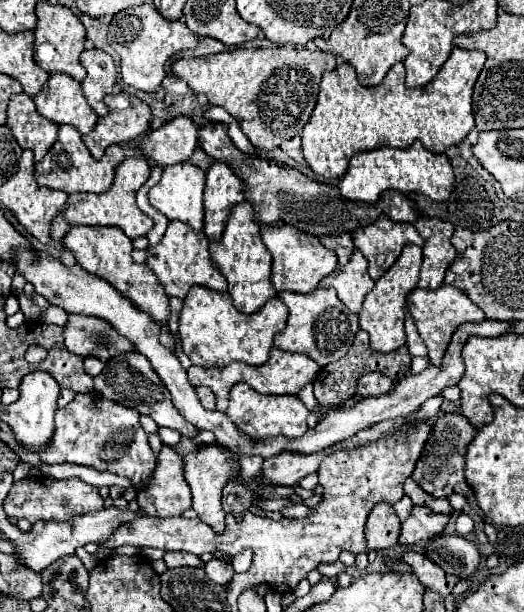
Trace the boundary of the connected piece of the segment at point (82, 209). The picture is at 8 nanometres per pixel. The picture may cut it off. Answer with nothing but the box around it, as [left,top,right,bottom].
[51,158,153,240]

